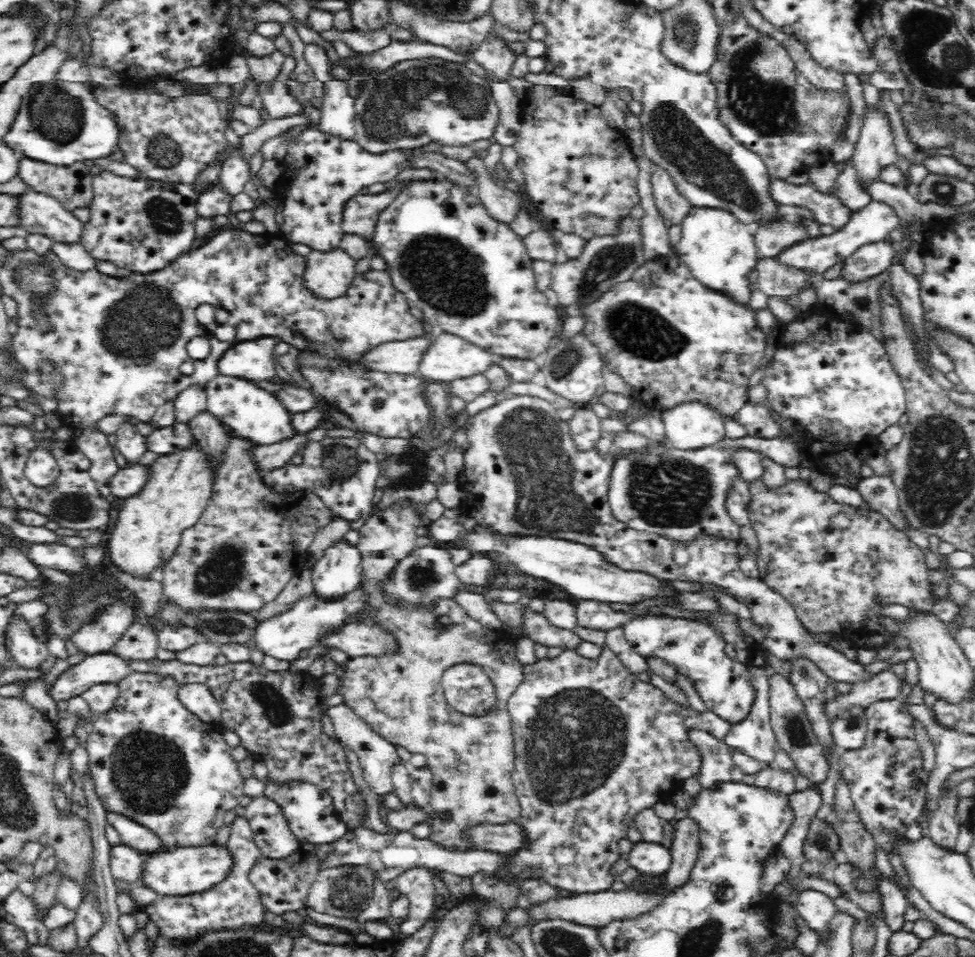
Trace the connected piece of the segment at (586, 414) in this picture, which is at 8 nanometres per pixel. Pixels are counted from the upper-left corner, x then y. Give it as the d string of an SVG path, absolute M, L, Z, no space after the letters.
M578 409L567 422L569 433L575 447L580 452L594 450L601 433L601 419L592 409Z

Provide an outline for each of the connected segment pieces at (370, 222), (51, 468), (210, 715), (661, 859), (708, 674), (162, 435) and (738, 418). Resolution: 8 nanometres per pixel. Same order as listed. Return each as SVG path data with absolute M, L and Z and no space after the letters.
M393 182L390 190L385 190L383 193L356 193L353 197L346 199L341 216L343 232L358 234L370 242L378 213L389 205L398 191L398 183Z
M36 445L29 450L24 477L35 486L47 487L56 481L60 473L54 454L46 446Z
M195 682L183 684L178 692L178 698L190 712L198 715L207 723L222 723L221 706L206 683Z
M635 842L632 848L622 856L625 856L628 866L651 876L666 873L671 863L669 849L653 842Z
M640 616L623 626L623 635L642 657L658 655L674 665L674 670L692 682L708 710L730 721L742 720L754 700L754 688L748 680L749 667L730 660L724 654L724 641L714 630L694 619L669 616Z
M180 421L155 429L146 437L147 449L158 455L174 454L186 448L194 448L195 443L192 427Z
M746 401L746 404L741 406L732 418L746 429L748 436L774 438L779 434L778 423L764 404Z

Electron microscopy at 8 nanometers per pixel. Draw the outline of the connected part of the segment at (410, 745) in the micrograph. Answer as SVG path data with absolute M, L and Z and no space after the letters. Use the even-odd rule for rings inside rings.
M410 500L394 502L384 510L372 512L358 530L356 550L361 556L362 576L359 586L364 603L363 617L370 624L383 630L393 638L394 650L386 650L380 655L365 654L351 657L344 666L342 677L345 705L350 707L375 733L385 738L390 744L404 746L412 754L424 754L432 771L433 787L430 791L429 808L434 813L430 824L432 840L444 847L474 849L469 842L461 838L461 832L468 825L489 822L490 824L514 823L521 813L519 800L513 785L515 764L515 746L511 718L507 711L508 697L514 692L524 678L525 667L516 656L518 636L508 631L494 630L478 620L474 620L453 598L438 598L430 604L407 602L395 598L386 590L386 582L392 580L398 562L416 550L416 529L426 524L417 506ZM472 662L480 665L486 675L492 679L496 689L496 705L482 716L470 716L459 713L452 708L444 697L441 678L443 672L453 664Z

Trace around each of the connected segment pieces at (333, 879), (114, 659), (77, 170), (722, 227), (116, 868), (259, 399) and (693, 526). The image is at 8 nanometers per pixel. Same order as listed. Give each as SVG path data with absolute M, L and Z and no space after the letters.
M340 865L322 870L317 879L310 885L306 904L320 913L334 915L337 918L355 918L364 908L368 907L374 894L374 875L367 867Z
M114 651L87 655L82 662L63 671L48 693L56 702L67 701L69 698L81 696L92 685L120 682L132 672L132 661Z
M20 158L20 174L18 176L28 184L30 190L49 194L57 198L66 207L73 211L75 208L89 207L94 198L93 175L90 167L84 161L76 161L72 164L55 165L31 158Z
M692 207L681 222L682 236L675 250L686 263L696 281L726 295L738 306L750 307L752 282L748 274L759 260L752 226L736 218L730 211L718 207Z
M126 843L110 845L110 870L115 879L136 885L141 873L143 855Z
M218 373L205 388L207 411L215 416L234 436L248 439L252 444L269 445L292 436L296 430L291 425L291 413L275 394L260 388L256 381L229 374Z
M667 436L664 442L650 440L646 448L620 450L607 483L607 505L628 529L656 534L680 545L706 537L736 542L741 527L733 522L726 502L733 485L743 479L734 461L738 450L741 448L719 443L680 449Z

